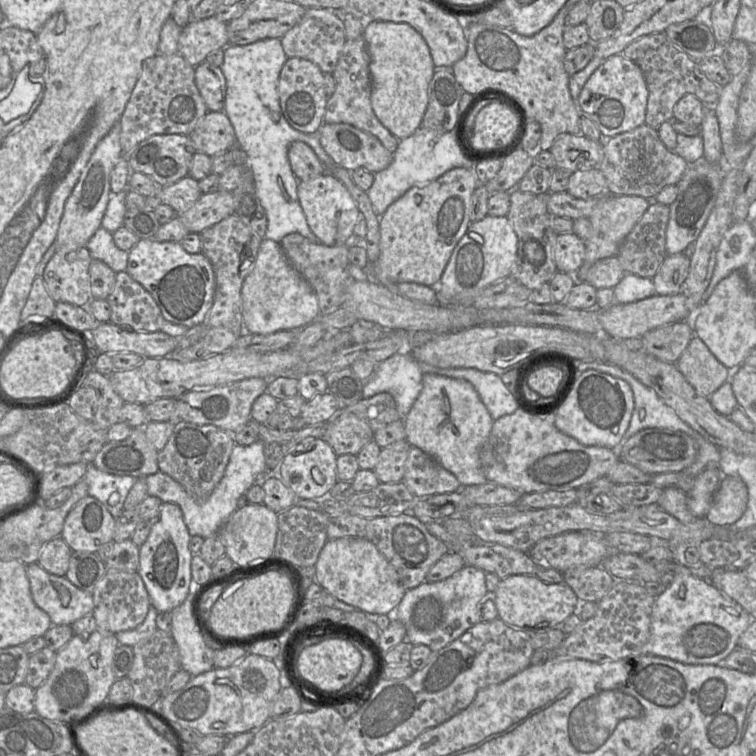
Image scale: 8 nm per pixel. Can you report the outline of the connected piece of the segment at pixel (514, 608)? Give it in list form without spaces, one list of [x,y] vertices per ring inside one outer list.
[[[511,575],[500,580],[495,591],[490,594],[498,609],[498,618],[508,625],[534,633],[545,628],[559,627],[570,615],[577,612],[580,600],[566,583],[550,584],[541,581],[534,575]]]

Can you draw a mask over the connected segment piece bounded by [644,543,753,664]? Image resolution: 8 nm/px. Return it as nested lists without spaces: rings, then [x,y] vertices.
[[[673,543],[673,559],[683,569],[656,598],[650,636],[644,654],[660,656],[684,664],[718,664],[736,647],[739,637],[753,622],[752,616],[737,602],[724,595],[710,581],[692,575],[685,559],[686,543]]]

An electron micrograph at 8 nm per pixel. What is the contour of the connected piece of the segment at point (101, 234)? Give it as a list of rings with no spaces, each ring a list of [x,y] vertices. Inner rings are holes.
[[[100,227],[88,241],[88,248],[92,259],[98,259],[107,264],[115,273],[126,271],[128,252],[119,249],[112,233]]]

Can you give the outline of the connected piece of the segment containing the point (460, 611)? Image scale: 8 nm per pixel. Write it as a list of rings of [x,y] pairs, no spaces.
[[[466,565],[445,580],[424,581],[406,590],[393,613],[394,618],[405,626],[405,640],[412,645],[426,645],[432,652],[437,652],[479,623],[480,604],[489,596],[485,576],[482,569]]]

